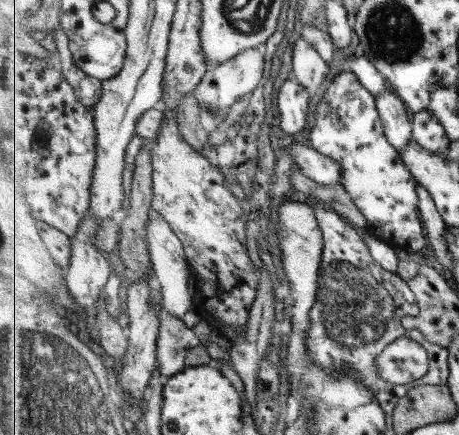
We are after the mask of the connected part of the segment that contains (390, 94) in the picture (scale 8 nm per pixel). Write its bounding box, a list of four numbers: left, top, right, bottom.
[376,90,413,151]

